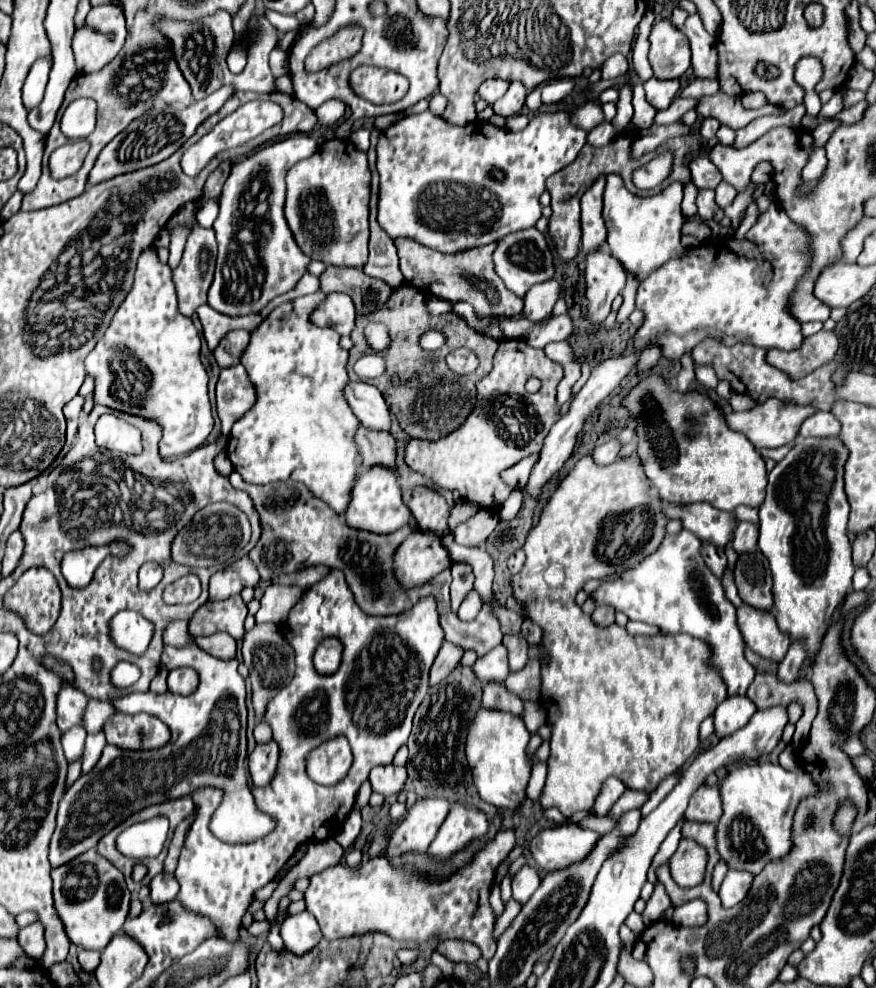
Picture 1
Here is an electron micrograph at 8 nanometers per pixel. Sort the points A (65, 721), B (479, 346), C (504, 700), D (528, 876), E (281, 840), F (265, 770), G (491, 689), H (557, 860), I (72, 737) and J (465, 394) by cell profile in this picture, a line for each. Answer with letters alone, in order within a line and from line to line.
A
B J
C G
D
E
F
H
I

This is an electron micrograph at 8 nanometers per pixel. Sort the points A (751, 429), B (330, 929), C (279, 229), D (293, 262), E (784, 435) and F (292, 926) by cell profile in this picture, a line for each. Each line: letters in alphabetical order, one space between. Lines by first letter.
A E
B
C D
F

